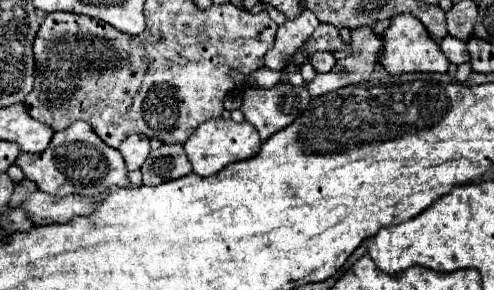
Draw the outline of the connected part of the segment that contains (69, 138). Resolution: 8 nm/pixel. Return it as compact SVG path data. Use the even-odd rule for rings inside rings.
M74 122L70 128L56 132L52 136L50 146L40 154L20 154L16 164L22 168L26 178L38 184L40 190L52 196L66 196L66 194L80 194L92 196L110 186L128 186L124 158L116 148L110 148L96 136L94 128L88 122Z

